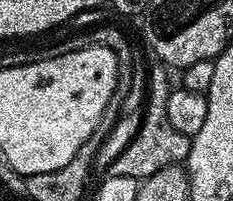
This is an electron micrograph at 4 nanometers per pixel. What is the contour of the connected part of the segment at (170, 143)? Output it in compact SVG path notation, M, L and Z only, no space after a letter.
M164 68L153 69L149 73L149 98L145 101L145 114L141 117L141 126L137 134L121 149L121 154L110 163L108 176L127 175L140 182L146 177L155 175L155 171L163 171L163 167L181 165L188 158L191 138L175 131L171 127L171 119L167 119L167 95L171 85Z

